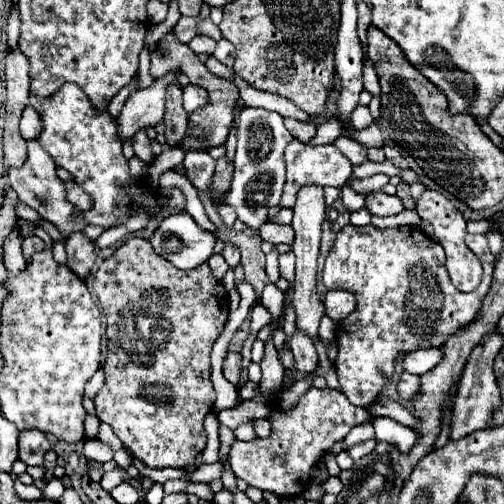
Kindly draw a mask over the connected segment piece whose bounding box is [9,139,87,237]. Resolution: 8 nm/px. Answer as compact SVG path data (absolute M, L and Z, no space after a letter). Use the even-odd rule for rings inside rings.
M35 139L27 141L27 159L21 167L11 167L9 169L9 183L13 191L19 195L21 203L27 203L33 207L41 219L47 219L55 223L55 227L63 233L63 237L69 237L75 231L83 231L87 225L83 221L71 221L71 213L79 213L67 199L65 199L65 187L63 181L55 173L55 161L41 149L41 145Z

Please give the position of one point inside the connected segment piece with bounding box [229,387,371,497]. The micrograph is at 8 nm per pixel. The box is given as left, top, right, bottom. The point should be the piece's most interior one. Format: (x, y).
(281, 463)

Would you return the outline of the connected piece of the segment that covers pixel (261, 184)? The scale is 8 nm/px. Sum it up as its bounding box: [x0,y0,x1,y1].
[215,107,291,229]

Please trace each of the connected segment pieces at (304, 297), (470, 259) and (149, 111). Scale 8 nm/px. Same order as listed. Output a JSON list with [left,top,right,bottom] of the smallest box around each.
[[293,187,327,341],[417,189,483,293],[119,73,177,139]]

